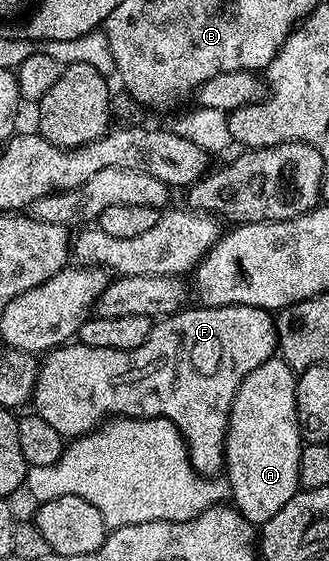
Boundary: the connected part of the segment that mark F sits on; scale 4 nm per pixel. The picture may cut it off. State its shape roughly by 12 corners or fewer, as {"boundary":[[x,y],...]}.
{"boundary":[[191,305],[145,345],[70,341],[34,414],[65,437],[168,419],[204,477],[233,397],[277,351],[272,312]]}

